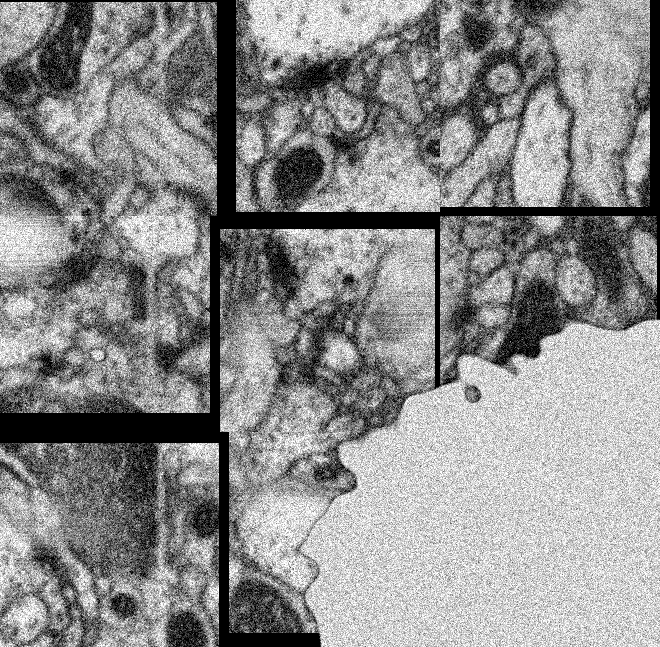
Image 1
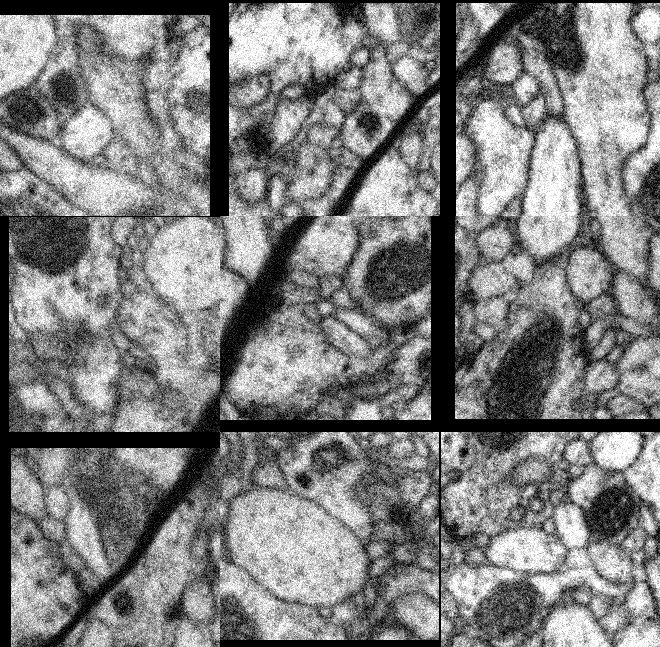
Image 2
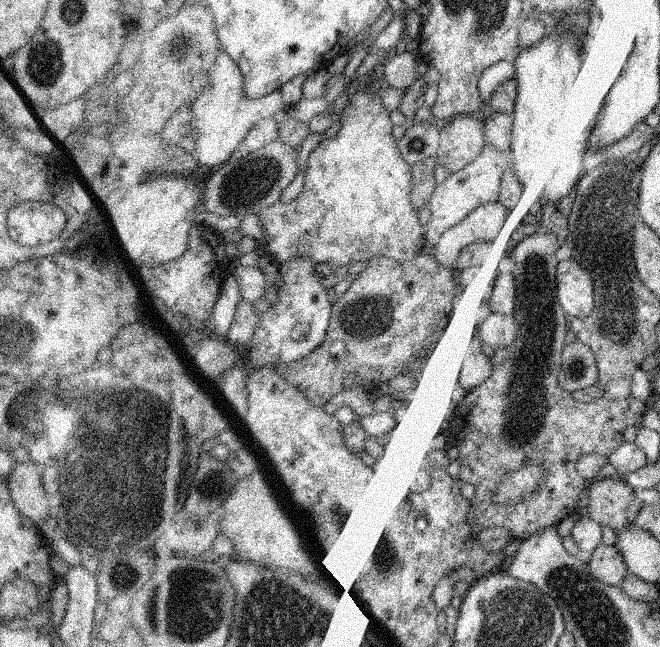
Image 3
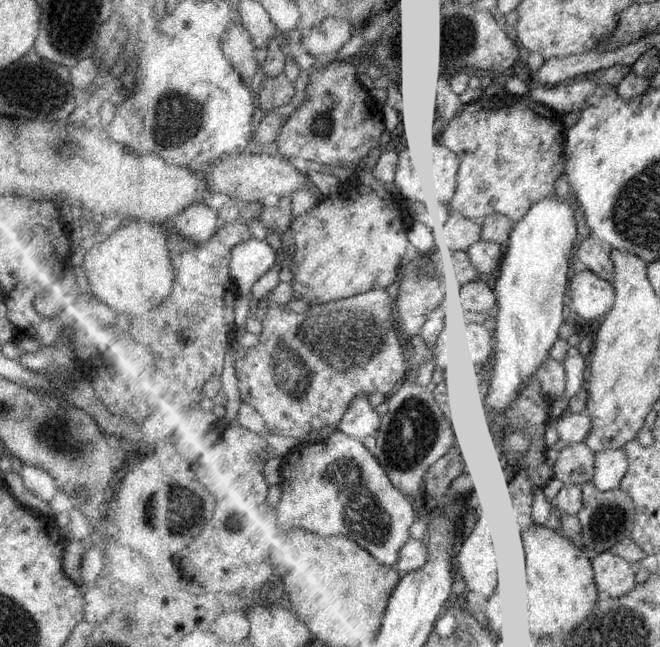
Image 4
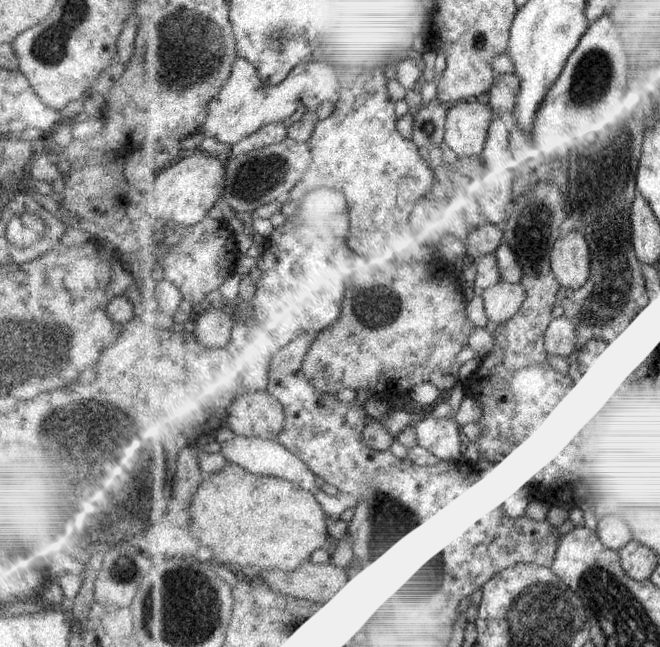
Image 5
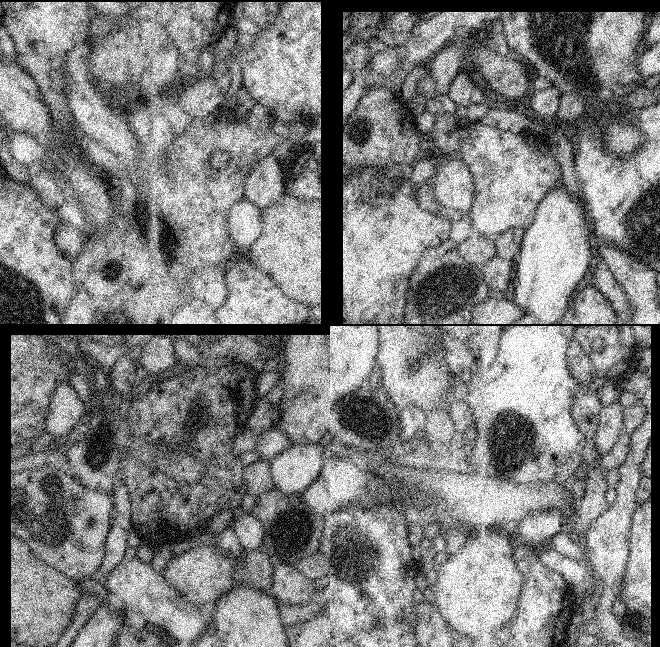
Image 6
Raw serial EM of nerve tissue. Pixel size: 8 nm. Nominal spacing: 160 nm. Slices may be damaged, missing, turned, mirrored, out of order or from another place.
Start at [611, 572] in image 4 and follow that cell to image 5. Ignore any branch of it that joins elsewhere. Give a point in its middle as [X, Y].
[640, 561]

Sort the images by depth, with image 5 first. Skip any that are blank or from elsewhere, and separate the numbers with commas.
5, 3, 1, 2, 6, 4

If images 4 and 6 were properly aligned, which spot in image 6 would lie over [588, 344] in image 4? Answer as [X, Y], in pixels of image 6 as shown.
[263, 364]

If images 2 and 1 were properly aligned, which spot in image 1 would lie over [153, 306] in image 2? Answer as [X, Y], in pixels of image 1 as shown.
[115, 273]

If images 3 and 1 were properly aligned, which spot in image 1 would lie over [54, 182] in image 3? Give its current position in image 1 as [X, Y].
[58, 200]

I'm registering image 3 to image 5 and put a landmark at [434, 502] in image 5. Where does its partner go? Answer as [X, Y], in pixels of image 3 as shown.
[436, 532]

